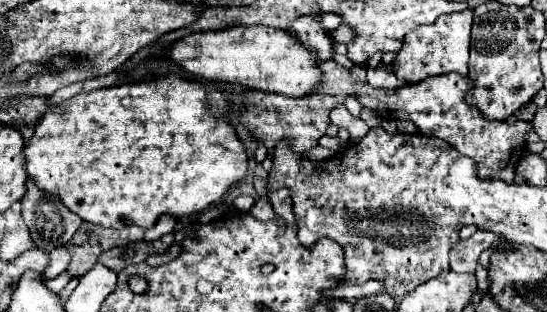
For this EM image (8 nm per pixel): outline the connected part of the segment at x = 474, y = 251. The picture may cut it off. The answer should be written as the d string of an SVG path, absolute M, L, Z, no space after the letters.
M475 231L469 239L459 239L453 249L449 251L449 263L451 271L455 273L473 273L479 261L481 251L489 249L491 243L495 241L493 233L487 231Z

